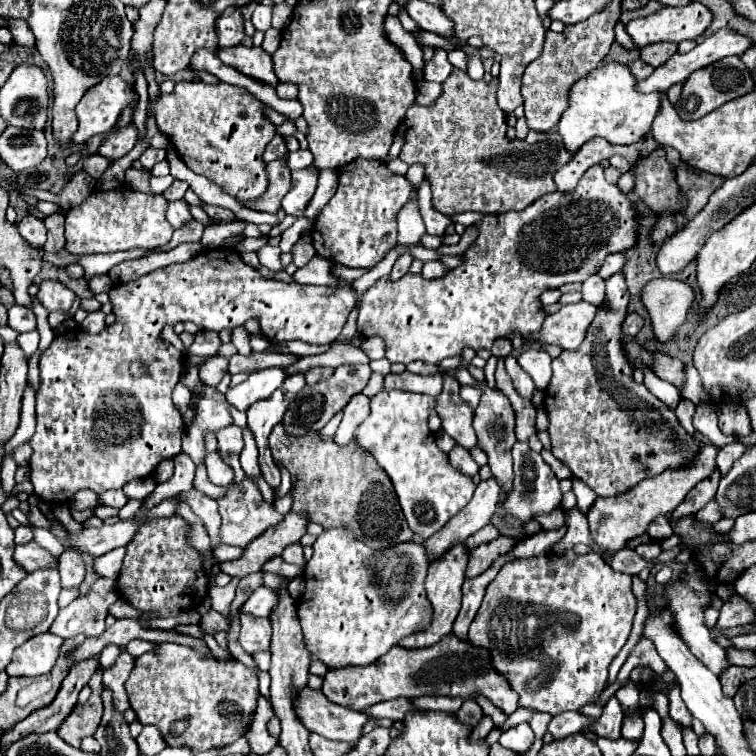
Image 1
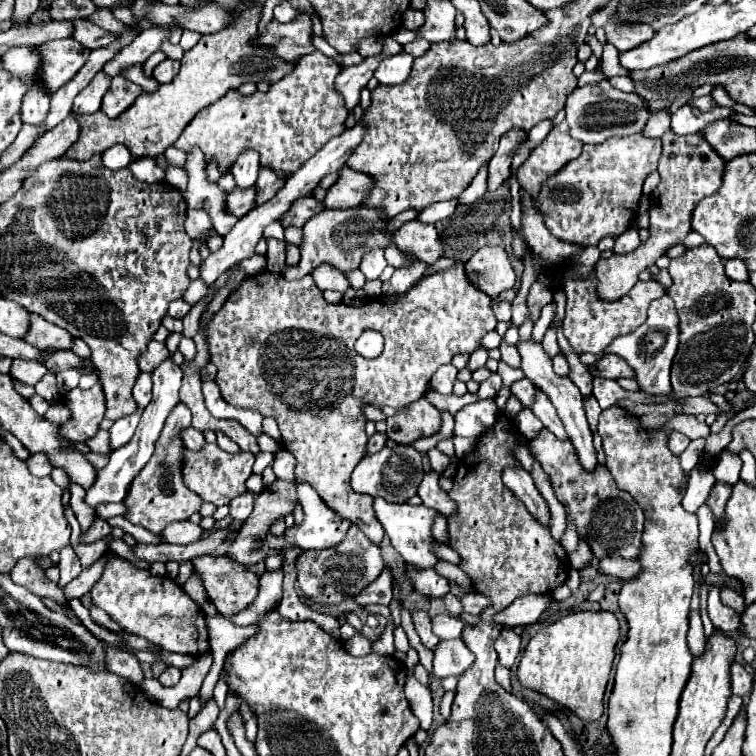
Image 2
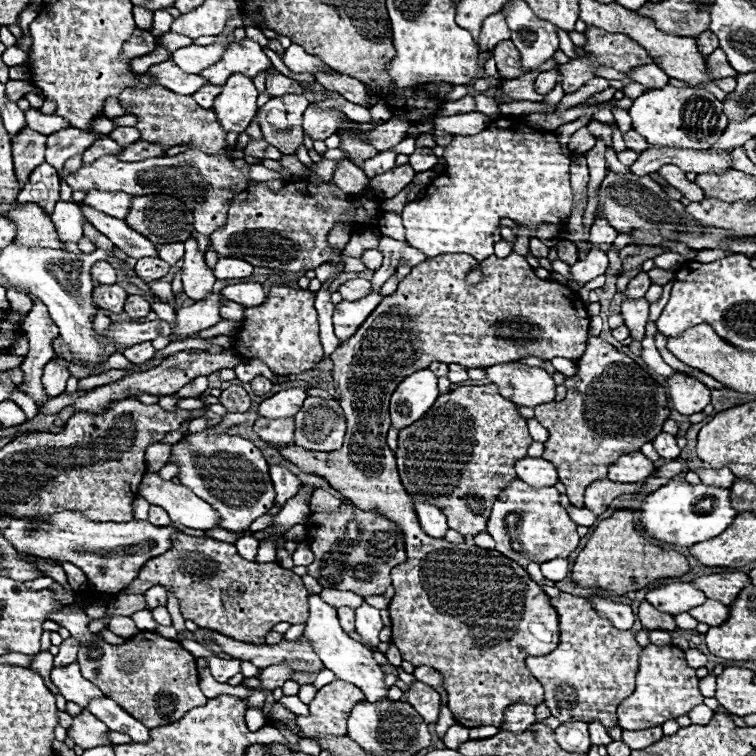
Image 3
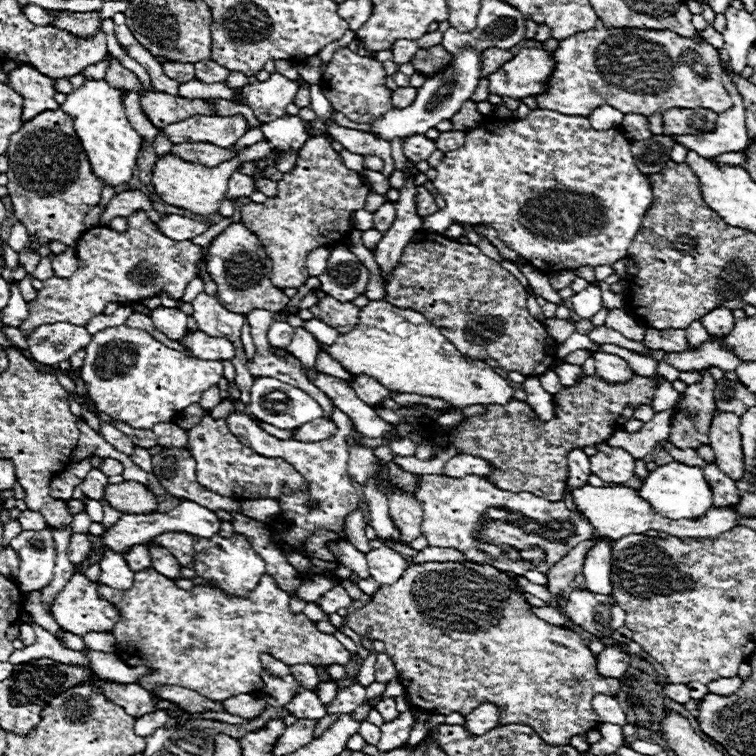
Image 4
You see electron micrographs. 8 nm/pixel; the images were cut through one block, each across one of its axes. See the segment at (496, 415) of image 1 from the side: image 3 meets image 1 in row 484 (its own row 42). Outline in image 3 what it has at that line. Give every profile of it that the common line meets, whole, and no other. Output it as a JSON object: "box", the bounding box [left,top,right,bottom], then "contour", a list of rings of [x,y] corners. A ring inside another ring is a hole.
{"box":[494,40,524,80],"contour":[[[504,40],[494,48],[494,60],[496,60],[498,72],[504,80],[524,74],[524,70],[520,70],[520,52],[516,50],[516,46],[510,40]]]}

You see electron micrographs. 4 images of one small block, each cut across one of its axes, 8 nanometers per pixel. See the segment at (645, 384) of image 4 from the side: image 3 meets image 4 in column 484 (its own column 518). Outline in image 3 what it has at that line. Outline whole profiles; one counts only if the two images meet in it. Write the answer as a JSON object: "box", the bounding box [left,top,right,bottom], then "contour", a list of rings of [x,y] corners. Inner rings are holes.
{"box":[396,386,534,538],"contour":[[[460,386],[456,390],[450,390],[448,394],[438,396],[432,410],[428,410],[422,420],[400,430],[396,448],[398,472],[406,492],[410,496],[414,494],[414,500],[426,500],[438,506],[444,512],[452,530],[456,530],[464,538],[474,538],[476,534],[486,530],[486,520],[492,502],[496,500],[496,494],[500,494],[500,490],[508,482],[516,480],[516,470],[512,470],[512,462],[516,462],[516,458],[524,458],[532,442],[534,440],[528,434],[528,420],[518,414],[518,406],[514,402],[500,398],[496,386]]]}

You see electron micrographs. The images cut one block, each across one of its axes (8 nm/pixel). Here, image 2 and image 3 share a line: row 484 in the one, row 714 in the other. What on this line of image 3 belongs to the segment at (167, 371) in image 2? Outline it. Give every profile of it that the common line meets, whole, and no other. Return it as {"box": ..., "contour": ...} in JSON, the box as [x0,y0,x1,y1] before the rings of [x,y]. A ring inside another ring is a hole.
{"box":[86,698,150,742],"contour":[[[94,698],[92,702],[88,702],[86,706],[92,714],[96,714],[96,718],[100,718],[110,730],[114,732],[124,732],[128,734],[134,742],[148,742],[150,738],[150,730],[140,724],[136,718],[132,718],[126,710],[122,710],[116,702],[112,702],[110,698]]]}

